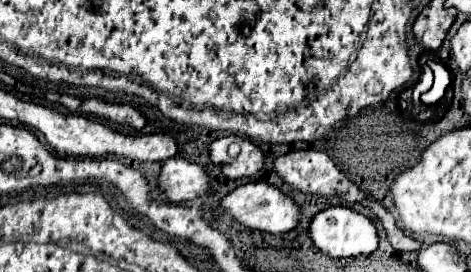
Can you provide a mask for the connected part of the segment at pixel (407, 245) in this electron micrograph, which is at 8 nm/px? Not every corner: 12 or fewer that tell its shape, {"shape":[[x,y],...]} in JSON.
{"shape":[[373,202],[373,210],[383,214],[387,238],[399,252],[417,252],[423,242],[411,240],[397,228],[381,204]]}

